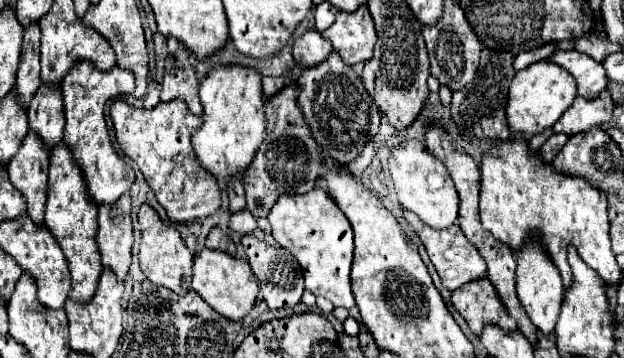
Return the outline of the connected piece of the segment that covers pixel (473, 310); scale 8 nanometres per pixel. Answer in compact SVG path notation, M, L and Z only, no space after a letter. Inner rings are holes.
M485 277L477 283L467 283L465 287L457 289L451 297L451 303L475 335L481 335L485 325L499 325L503 331L517 329L513 319L505 315L491 281Z

